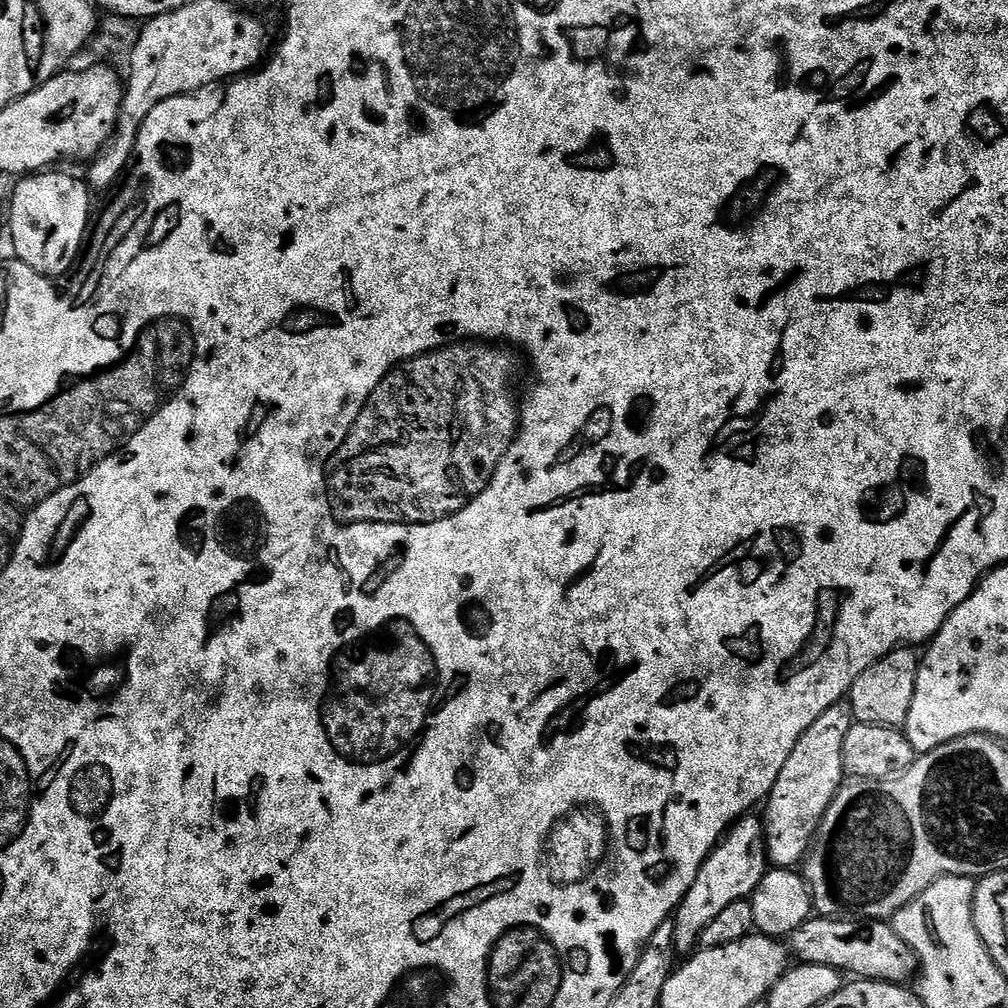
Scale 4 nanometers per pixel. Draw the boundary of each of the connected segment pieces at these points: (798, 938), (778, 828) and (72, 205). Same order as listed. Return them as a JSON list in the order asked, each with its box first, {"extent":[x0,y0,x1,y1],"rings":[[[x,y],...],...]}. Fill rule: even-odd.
[{"extent":[786,914,918,985],"rings":[[[816,914],[811,920],[802,922],[802,926],[787,937],[786,944],[791,955],[801,964],[830,966],[861,980],[885,980],[891,984],[907,985],[908,979],[912,975],[913,979],[918,972],[914,950],[898,936],[891,923],[883,920],[829,918]]]},{"extent":[762,702,853,869],"rings":[[[841,702],[830,706],[830,710],[824,711],[814,726],[798,738],[798,746],[790,750],[790,758],[786,758],[786,766],[782,766],[782,774],[778,774],[762,811],[764,846],[775,867],[795,869],[808,855],[830,802],[834,802],[836,792],[845,783],[842,746],[853,723],[851,704]]]},{"extent":[8,170,90,278],"rings":[[[41,170],[35,174],[29,174],[23,178],[15,181],[16,189],[12,192],[12,213],[8,216],[8,228],[12,231],[12,248],[15,259],[22,261],[26,266],[34,269],[39,276],[47,276],[49,278],[60,278],[65,274],[71,272],[72,265],[76,263],[78,257],[81,255],[82,249],[86,244],[86,233],[90,228],[90,216],[88,220],[88,192],[90,188],[83,179],[75,180],[72,176],[67,176],[64,172],[56,172],[60,170]]]}]

